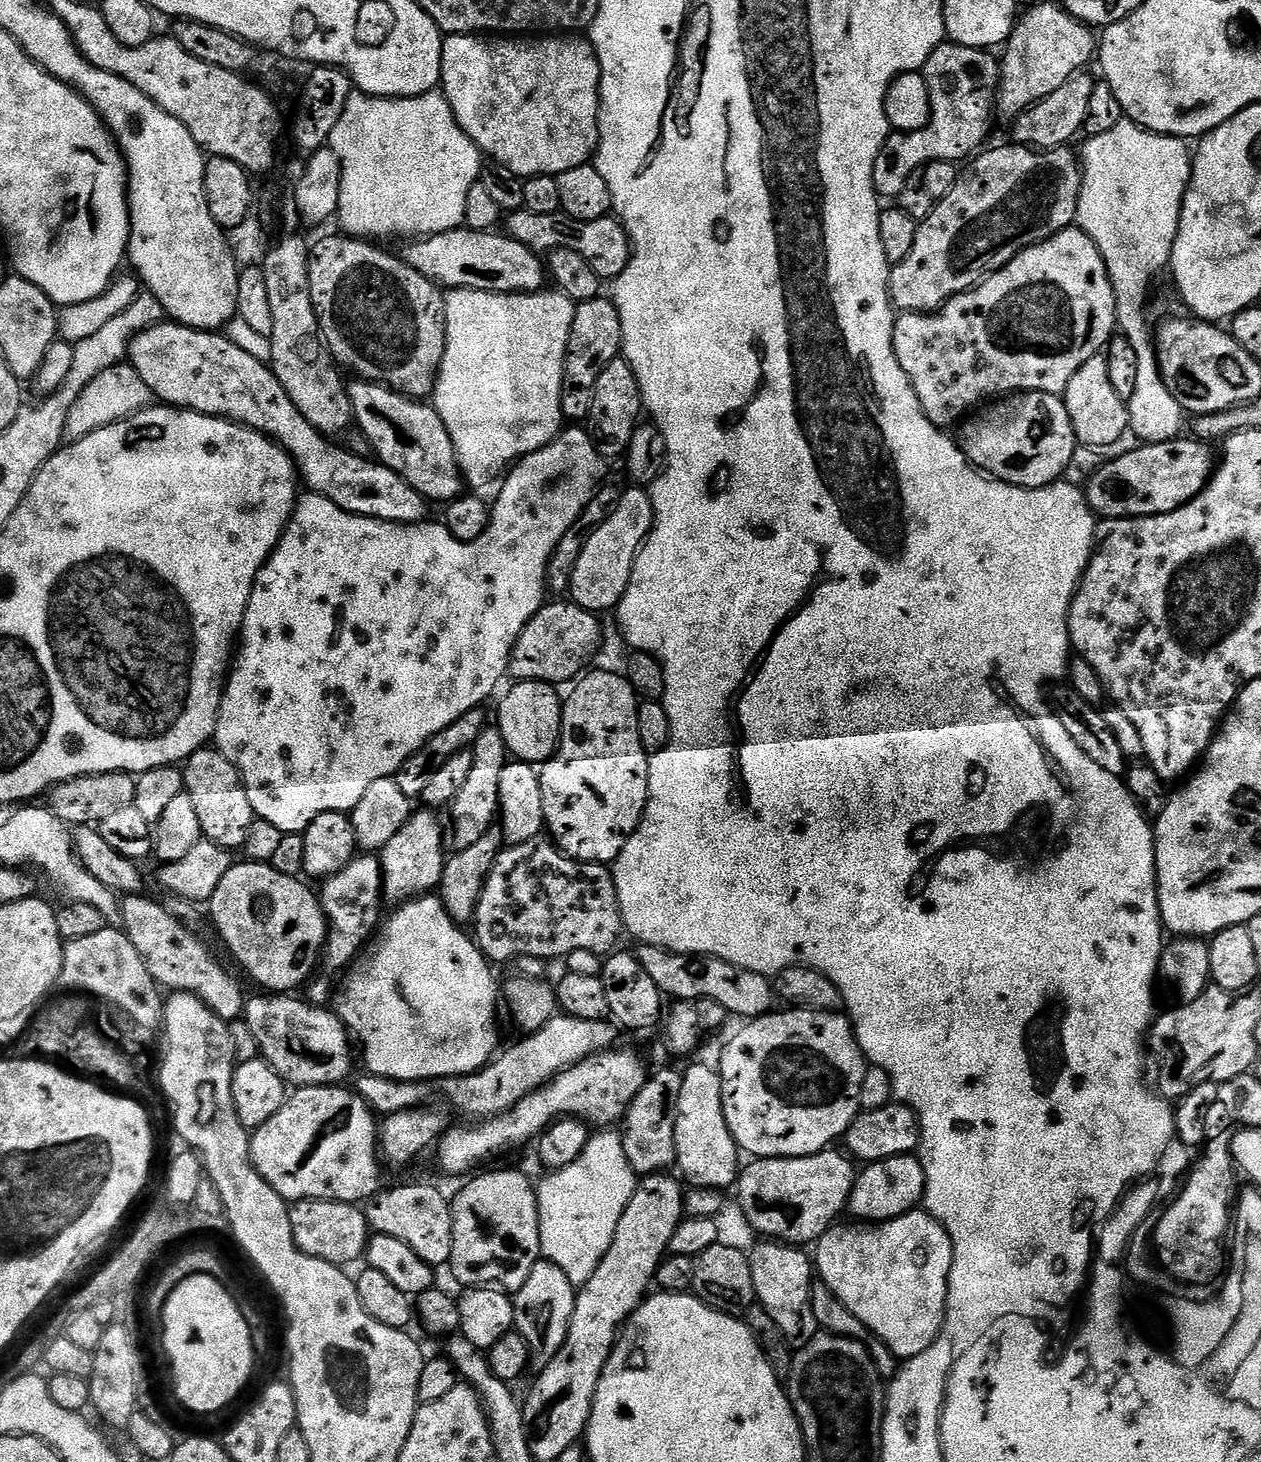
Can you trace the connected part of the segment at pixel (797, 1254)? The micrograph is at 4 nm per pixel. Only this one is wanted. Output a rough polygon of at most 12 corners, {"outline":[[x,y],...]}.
{"outline":[[760,1242],[748,1256],[755,1303],[781,1333],[810,1316],[807,1251]]}

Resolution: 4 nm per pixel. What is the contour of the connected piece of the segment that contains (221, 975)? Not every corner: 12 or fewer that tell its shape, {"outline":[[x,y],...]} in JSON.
{"outline":[[147,895],[118,916],[161,989],[239,1021],[246,995],[189,925]]}

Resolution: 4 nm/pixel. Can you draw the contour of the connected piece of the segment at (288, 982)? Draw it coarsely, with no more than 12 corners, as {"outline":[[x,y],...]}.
{"outline":[[268,862],[210,901],[232,956],[272,994],[313,979],[320,898]]}

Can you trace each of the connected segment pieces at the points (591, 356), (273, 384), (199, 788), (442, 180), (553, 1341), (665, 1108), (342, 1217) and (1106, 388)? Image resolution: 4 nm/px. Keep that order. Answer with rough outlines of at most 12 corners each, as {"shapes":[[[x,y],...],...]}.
{"shapes":[[[616,303],[576,304],[560,411],[584,422],[598,374],[621,351]],[[157,322],[130,363],[157,401],[263,432],[303,487],[395,524],[429,519],[403,476],[296,409],[219,331]],[[212,746],[183,765],[203,839],[243,849],[254,813]],[[353,91],[328,144],[353,238],[465,223],[482,153],[439,91]],[[539,1259],[512,1296],[533,1365],[566,1340],[577,1289]],[[679,1071],[649,1075],[618,1128],[637,1177],[676,1163],[670,1097]],[[298,1200],[288,1209],[302,1252],[337,1266],[365,1255],[356,1204]],[[1103,355],[1062,393],[1077,445],[1108,448],[1129,431],[1128,405]]]}

